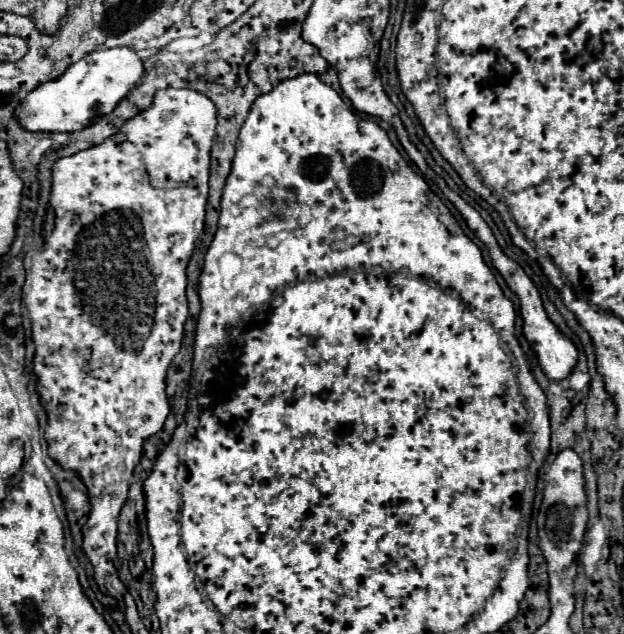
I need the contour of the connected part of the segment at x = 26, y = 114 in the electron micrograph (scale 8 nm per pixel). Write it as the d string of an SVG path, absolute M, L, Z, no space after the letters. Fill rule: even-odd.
M128 46L98 50L72 64L60 78L32 90L16 108L16 116L20 124L32 132L76 132L110 114L142 78L144 62L136 50Z

